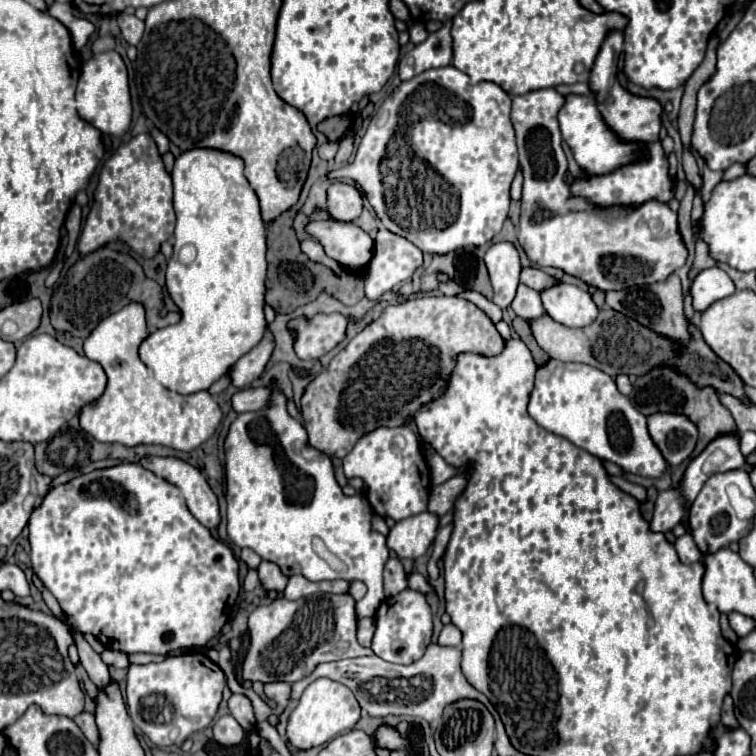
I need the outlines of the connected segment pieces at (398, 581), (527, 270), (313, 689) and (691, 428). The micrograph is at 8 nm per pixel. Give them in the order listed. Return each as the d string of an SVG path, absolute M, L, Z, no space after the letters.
M391 557L385 565L385 573L383 573L383 581L385 581L385 595L397 595L407 587L407 579L405 579L405 571L403 565L399 563L397 557Z
M523 267L523 269L521 269L521 283L525 283L525 285L531 287L531 289L543 291L543 289L547 289L549 285L553 285L555 281L553 281L553 277L545 275L545 273L543 273L541 269L537 269L537 267Z
M317 679L303 691L297 707L291 711L287 721L287 739L297 749L311 749L331 741L333 737L345 731L351 731L357 721L359 721L359 703L353 697L351 689L331 679Z
M655 413L647 421L653 443L671 467L679 465L693 453L697 443L697 427L685 415Z

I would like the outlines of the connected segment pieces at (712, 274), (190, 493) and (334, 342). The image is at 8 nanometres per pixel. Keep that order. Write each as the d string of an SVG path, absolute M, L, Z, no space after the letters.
M719 267L703 269L691 283L693 309L697 313L703 313L703 309L711 307L715 301L719 301L727 295L733 295L733 293L735 293L735 283Z
M145 455L139 461L139 465L179 487L187 501L189 511L201 525L205 525L207 529L219 525L217 497L197 467L177 457L155 457L155 455Z
M317 313L313 319L301 315L289 319L287 329L295 335L293 349L299 359L321 359L345 339L347 317L341 313Z

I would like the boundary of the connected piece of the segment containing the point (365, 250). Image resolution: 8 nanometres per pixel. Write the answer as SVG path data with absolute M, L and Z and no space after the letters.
M309 221L305 231L309 237L317 239L325 253L339 261L347 271L361 273L373 255L373 239L355 223Z

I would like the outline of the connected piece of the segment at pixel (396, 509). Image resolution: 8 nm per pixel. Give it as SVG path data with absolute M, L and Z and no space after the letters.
M407 427L375 429L363 435L353 451L343 459L343 471L347 479L359 477L365 483L365 497L373 511L381 517L401 521L415 513L427 511L427 499L431 491L429 467L419 447L417 435Z

